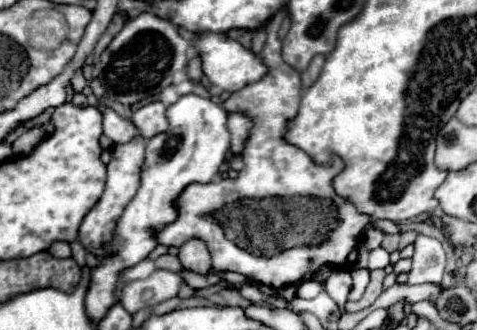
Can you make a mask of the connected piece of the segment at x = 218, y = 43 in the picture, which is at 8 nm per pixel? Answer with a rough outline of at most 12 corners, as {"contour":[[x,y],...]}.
{"contour":[[206,34],[194,48],[220,90],[262,80],[260,54],[226,34]]}

